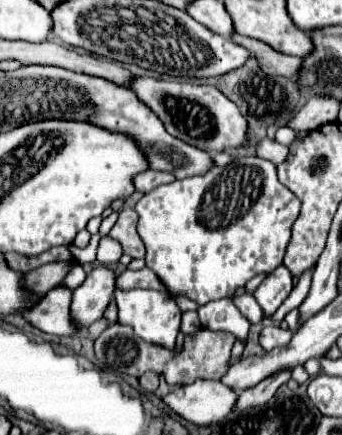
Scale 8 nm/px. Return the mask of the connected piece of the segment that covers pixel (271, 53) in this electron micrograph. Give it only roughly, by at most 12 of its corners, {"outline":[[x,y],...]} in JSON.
{"outline":[[235,33],[231,39],[257,57],[265,73],[299,79],[303,59]]}

